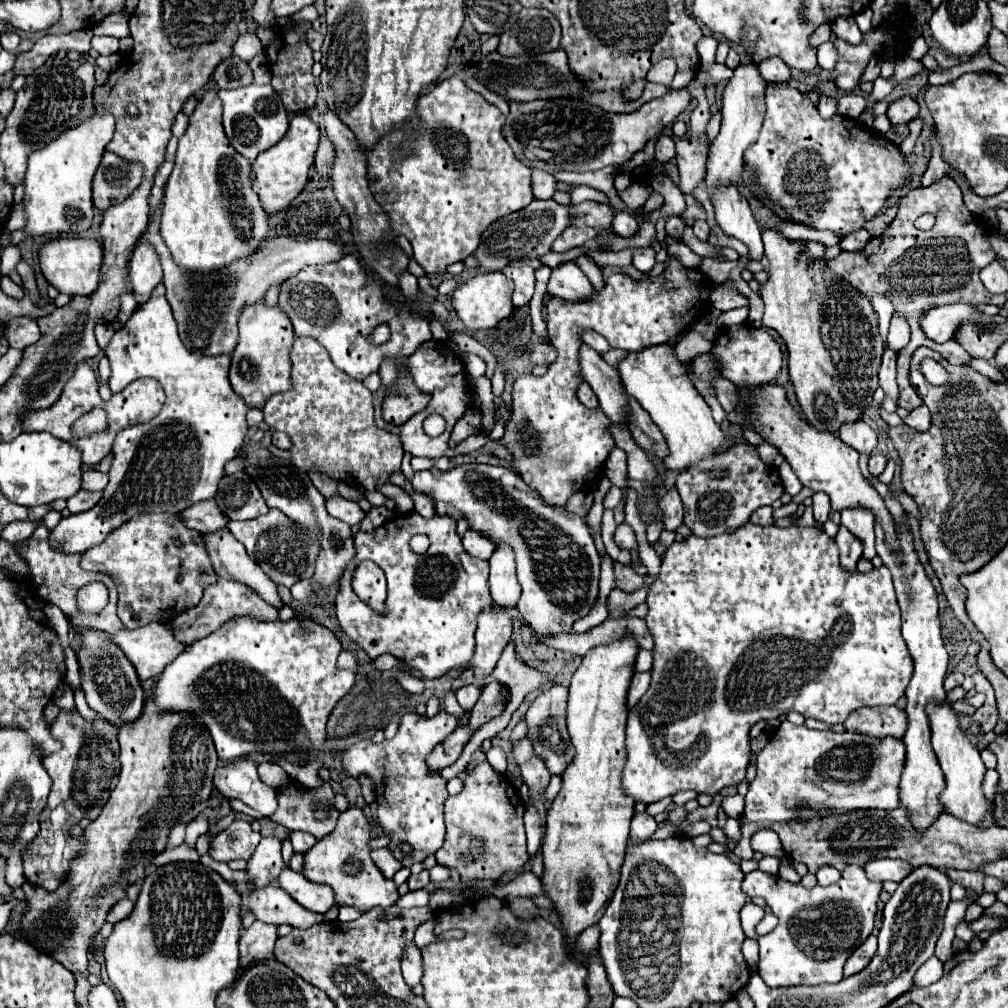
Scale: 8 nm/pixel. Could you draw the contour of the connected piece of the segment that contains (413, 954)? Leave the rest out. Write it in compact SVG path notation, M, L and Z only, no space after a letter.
M410 942L410 946L404 946L404 954L402 954L402 974L408 986L420 984L422 978L422 956L420 950L416 948L414 942Z

